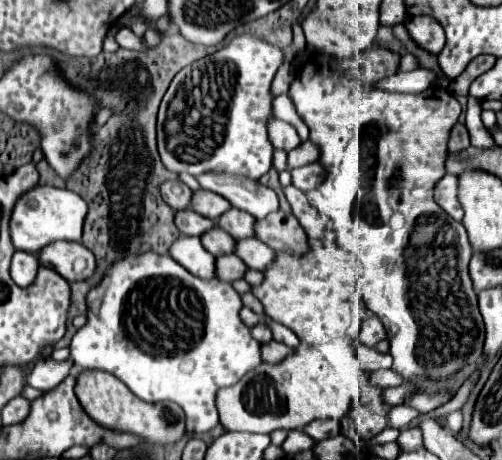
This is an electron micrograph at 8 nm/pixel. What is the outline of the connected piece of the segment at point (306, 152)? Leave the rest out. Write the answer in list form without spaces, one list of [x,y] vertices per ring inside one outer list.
[[[308,139],[304,143],[300,143],[296,149],[292,149],[288,153],[288,167],[294,169],[294,167],[300,167],[300,165],[306,165],[306,163],[312,163],[320,157],[320,149]]]

